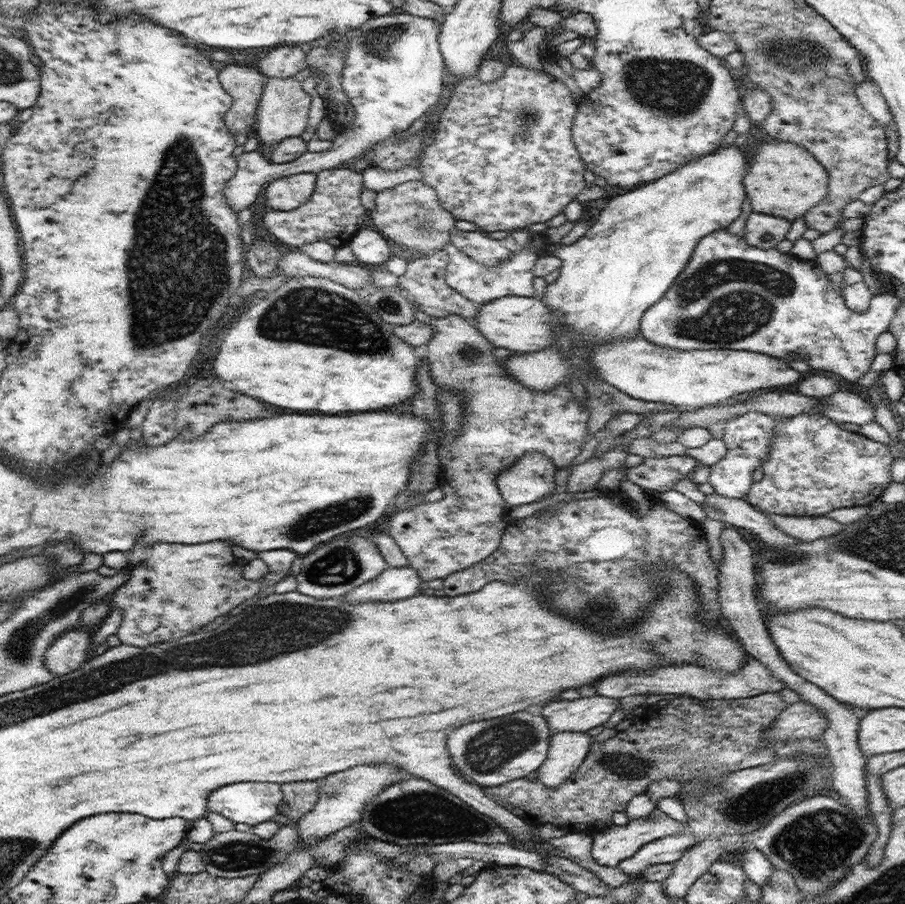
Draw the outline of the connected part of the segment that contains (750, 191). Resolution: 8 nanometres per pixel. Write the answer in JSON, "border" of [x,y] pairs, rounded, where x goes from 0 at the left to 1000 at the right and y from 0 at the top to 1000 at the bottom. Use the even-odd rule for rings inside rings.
{"border":[[[849,157],[842,159],[831,175],[827,192],[821,197],[825,218],[831,221],[833,235],[851,236],[877,246],[901,229],[915,212],[914,188],[891,168],[875,157]]]}

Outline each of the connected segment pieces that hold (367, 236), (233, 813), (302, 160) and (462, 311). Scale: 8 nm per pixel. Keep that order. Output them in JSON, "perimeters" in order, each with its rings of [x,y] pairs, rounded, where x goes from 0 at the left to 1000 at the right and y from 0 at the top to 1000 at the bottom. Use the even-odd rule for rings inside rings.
{"perimeters":[[[[402,250],[390,261],[385,270],[393,282],[397,292],[420,292],[434,283],[431,272],[420,257]]],[[[267,865],[250,867],[230,883],[230,898],[242,898],[260,910],[270,909],[280,915],[310,903],[307,892],[314,878],[307,867]]],[[[451,14],[427,15],[402,24],[396,32],[389,33],[381,40],[385,51],[380,59],[381,72],[377,81],[378,100],[385,105],[386,114],[392,119],[391,137],[380,146],[373,146],[367,156],[367,163],[354,169],[340,167],[328,177],[317,180],[298,180],[287,168],[270,168],[262,175],[262,187],[257,196],[251,201],[249,218],[253,227],[261,233],[274,230],[286,211],[291,211],[295,202],[307,199],[312,195],[323,195],[329,190],[347,190],[350,194],[359,186],[388,184],[389,178],[403,176],[404,168],[411,166],[420,156],[425,156],[435,147],[449,144],[455,135],[469,128],[471,123],[480,117],[486,105],[493,103],[495,88],[493,73],[485,55],[486,29],[482,22],[454,18]]],[[[485,277],[482,281],[466,281],[459,283],[450,292],[449,301],[441,306],[441,316],[451,322],[451,327],[457,332],[461,341],[466,342],[471,347],[480,352],[492,351],[493,348],[507,347],[522,355],[527,351],[529,338],[517,330],[508,326],[508,323],[497,319],[492,311],[492,303],[496,283],[493,277]]]]}

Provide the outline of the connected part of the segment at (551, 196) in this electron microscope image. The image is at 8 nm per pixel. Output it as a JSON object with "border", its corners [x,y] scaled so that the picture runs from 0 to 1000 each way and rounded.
{"border":[[[571,70],[544,92],[535,92],[526,83],[498,95],[495,104],[498,107],[493,121],[460,181],[467,195],[464,200],[481,210],[490,229],[505,243],[524,246],[539,257],[597,252],[604,243],[621,237],[646,208],[649,186],[631,149],[639,115],[628,96],[610,83]]]}

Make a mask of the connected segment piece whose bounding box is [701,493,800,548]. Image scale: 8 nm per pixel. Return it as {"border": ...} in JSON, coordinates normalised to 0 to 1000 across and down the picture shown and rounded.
{"border":[[[787,545],[775,562],[782,574],[796,576],[810,584],[831,587],[846,605],[869,606],[884,598],[862,587],[849,570],[833,563],[823,552],[809,553]]]}

